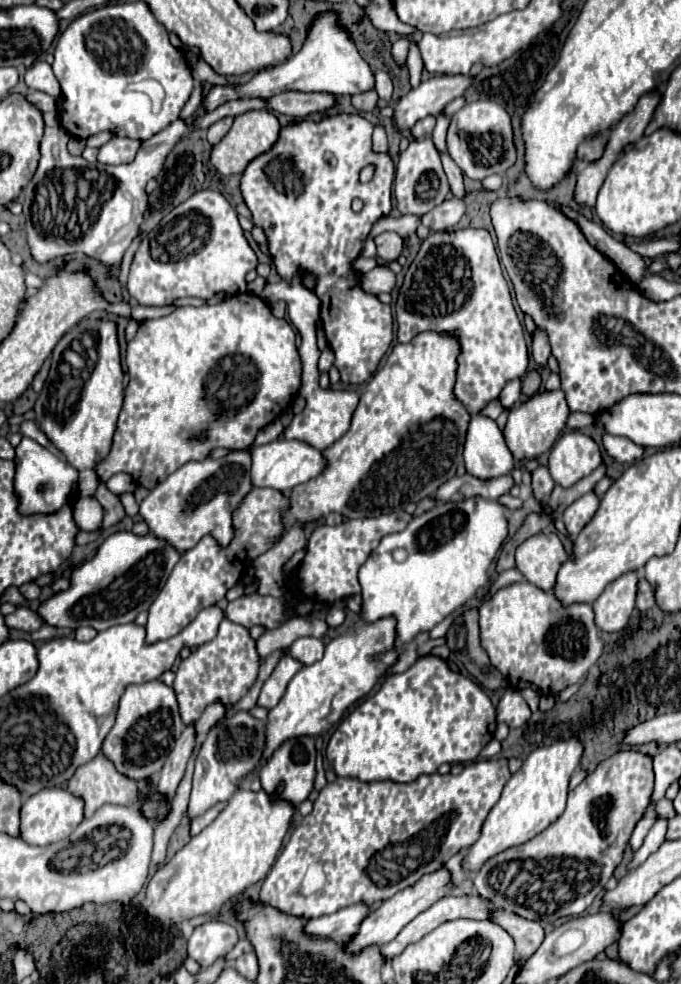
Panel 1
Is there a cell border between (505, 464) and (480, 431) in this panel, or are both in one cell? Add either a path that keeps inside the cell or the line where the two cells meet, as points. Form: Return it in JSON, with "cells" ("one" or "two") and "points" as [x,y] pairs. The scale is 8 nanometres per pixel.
{"cells":"one","points":[[489,448]]}

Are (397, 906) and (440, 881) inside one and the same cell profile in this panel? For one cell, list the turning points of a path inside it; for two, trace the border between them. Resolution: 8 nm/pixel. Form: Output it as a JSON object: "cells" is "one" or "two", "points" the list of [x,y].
{"cells":"one","points":[[419,893]]}

